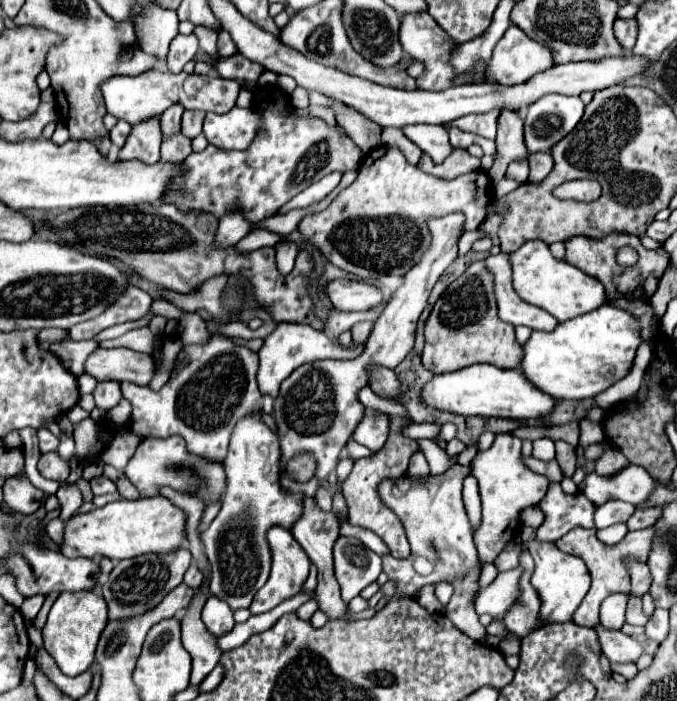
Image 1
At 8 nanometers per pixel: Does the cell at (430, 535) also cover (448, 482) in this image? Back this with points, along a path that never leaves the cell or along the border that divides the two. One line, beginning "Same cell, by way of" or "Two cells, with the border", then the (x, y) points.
Same cell, by way of (434, 509)

